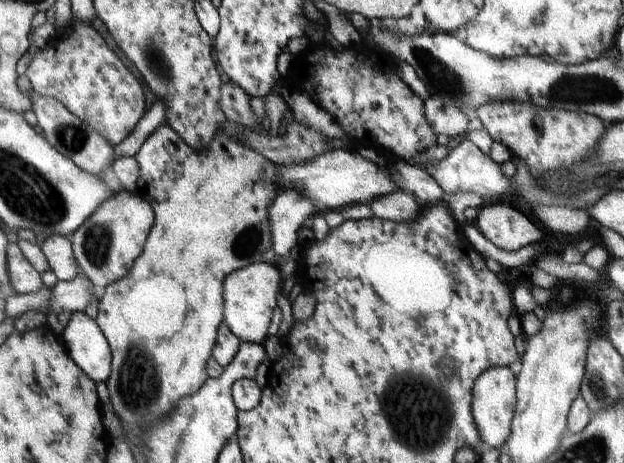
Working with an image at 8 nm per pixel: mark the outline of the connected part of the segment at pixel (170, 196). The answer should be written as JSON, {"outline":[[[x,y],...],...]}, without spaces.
{"outline":[[[166,122],[159,125],[145,139],[140,151],[134,157],[140,166],[135,193],[141,195],[151,205],[155,215],[154,223],[145,241],[141,256],[135,260],[131,270],[128,270],[127,276],[117,282],[108,284],[100,291],[101,295],[97,302],[98,315],[95,320],[103,336],[107,339],[112,352],[111,374],[105,383],[110,394],[113,411],[128,430],[136,432],[145,425],[150,425],[153,421],[166,417],[182,396],[195,394],[206,381],[208,377],[206,364],[212,357],[212,348],[215,346],[219,325],[224,322],[223,281],[226,276],[237,269],[242,269],[253,263],[263,262],[263,254],[272,249],[272,232],[268,210],[279,194],[280,188],[277,181],[280,180],[280,170],[273,161],[219,130],[213,135],[208,147],[196,151],[189,147]]]}

